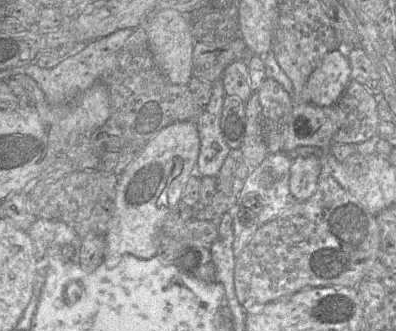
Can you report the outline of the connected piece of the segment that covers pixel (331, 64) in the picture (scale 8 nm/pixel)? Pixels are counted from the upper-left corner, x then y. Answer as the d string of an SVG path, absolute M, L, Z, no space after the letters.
M345 52L327 53L307 81L309 102L321 107L334 106L352 80Z

